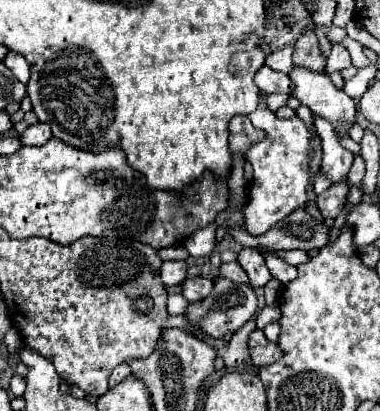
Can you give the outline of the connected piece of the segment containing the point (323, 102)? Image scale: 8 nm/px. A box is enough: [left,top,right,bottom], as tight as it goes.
[289,65,359,153]

